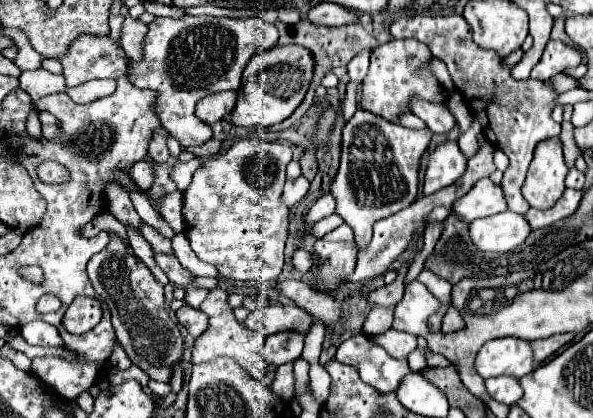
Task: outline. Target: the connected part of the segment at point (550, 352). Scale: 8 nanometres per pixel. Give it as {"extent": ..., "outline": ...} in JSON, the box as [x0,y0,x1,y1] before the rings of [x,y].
{"extent":[532,334,574,366],"outline":[[[554,334],[554,336],[544,338],[544,340],[534,340],[532,342],[532,350],[534,350],[536,366],[540,366],[550,356],[554,356],[560,348],[564,348],[572,340],[574,340],[574,334]]]}

